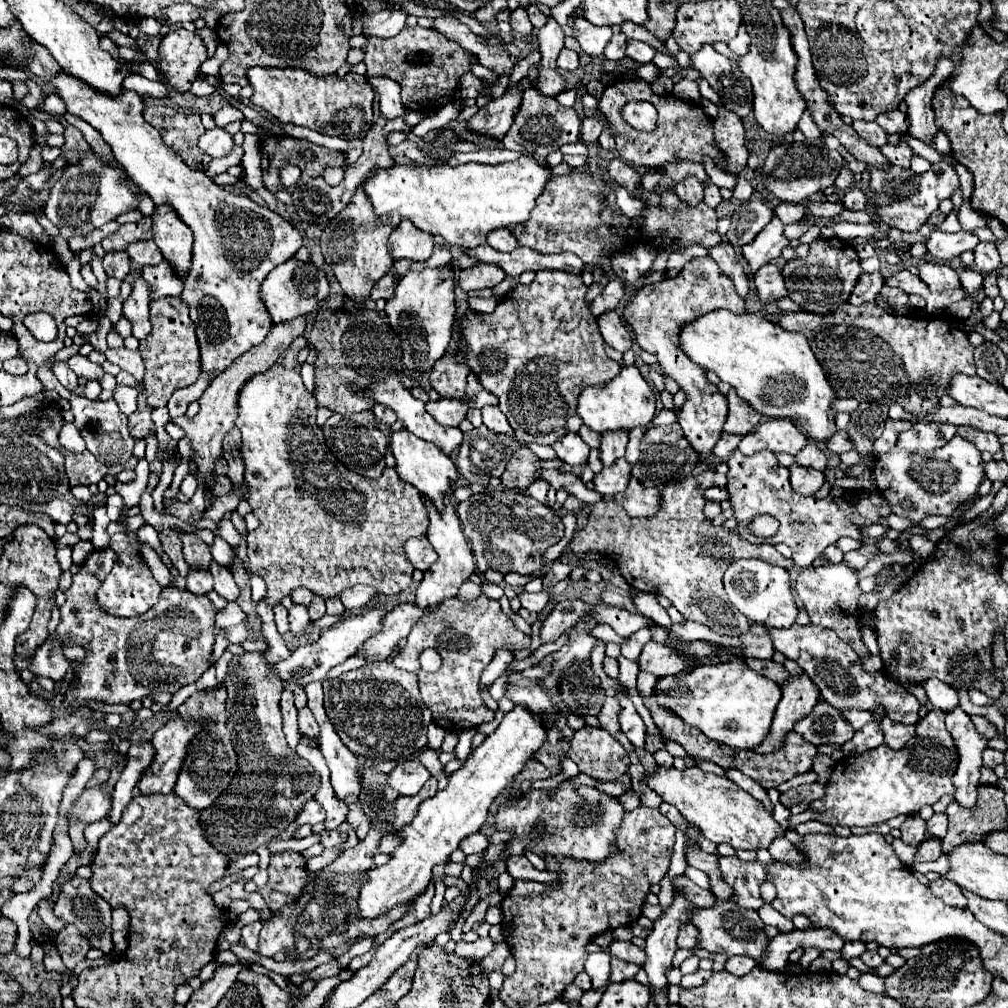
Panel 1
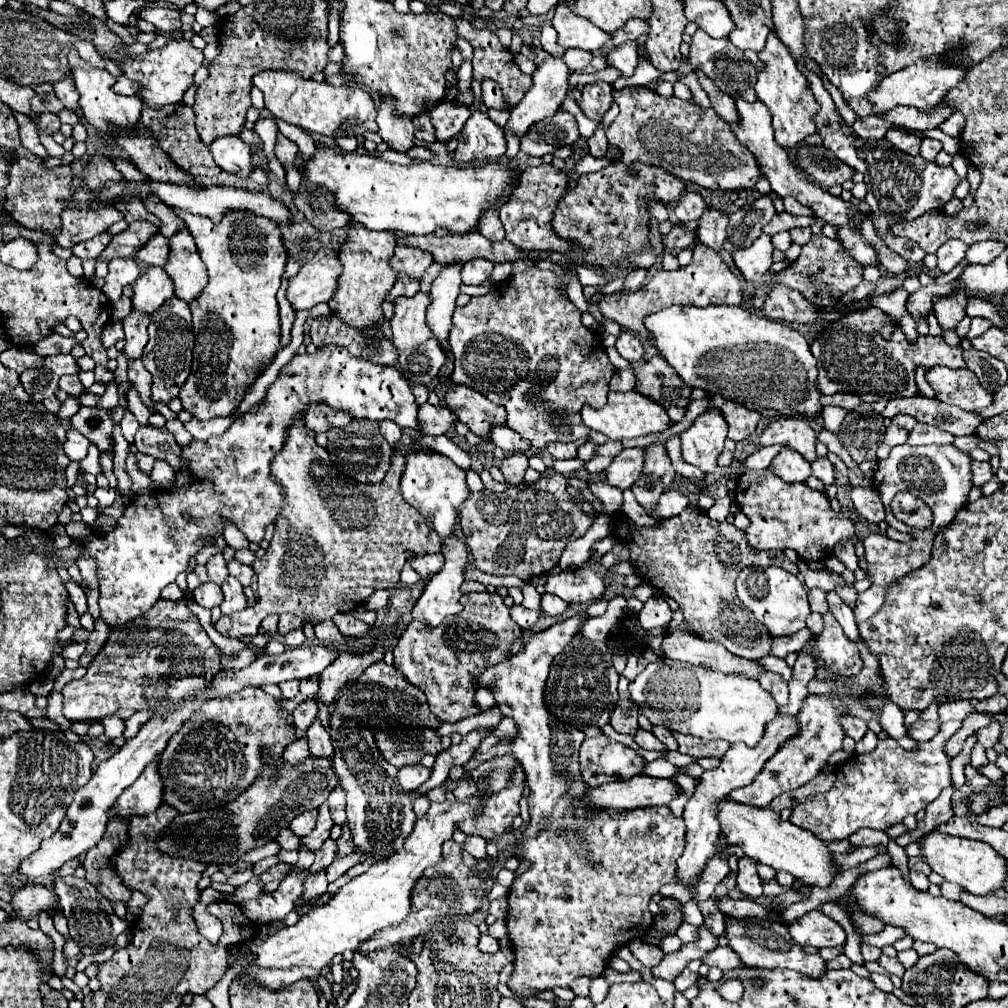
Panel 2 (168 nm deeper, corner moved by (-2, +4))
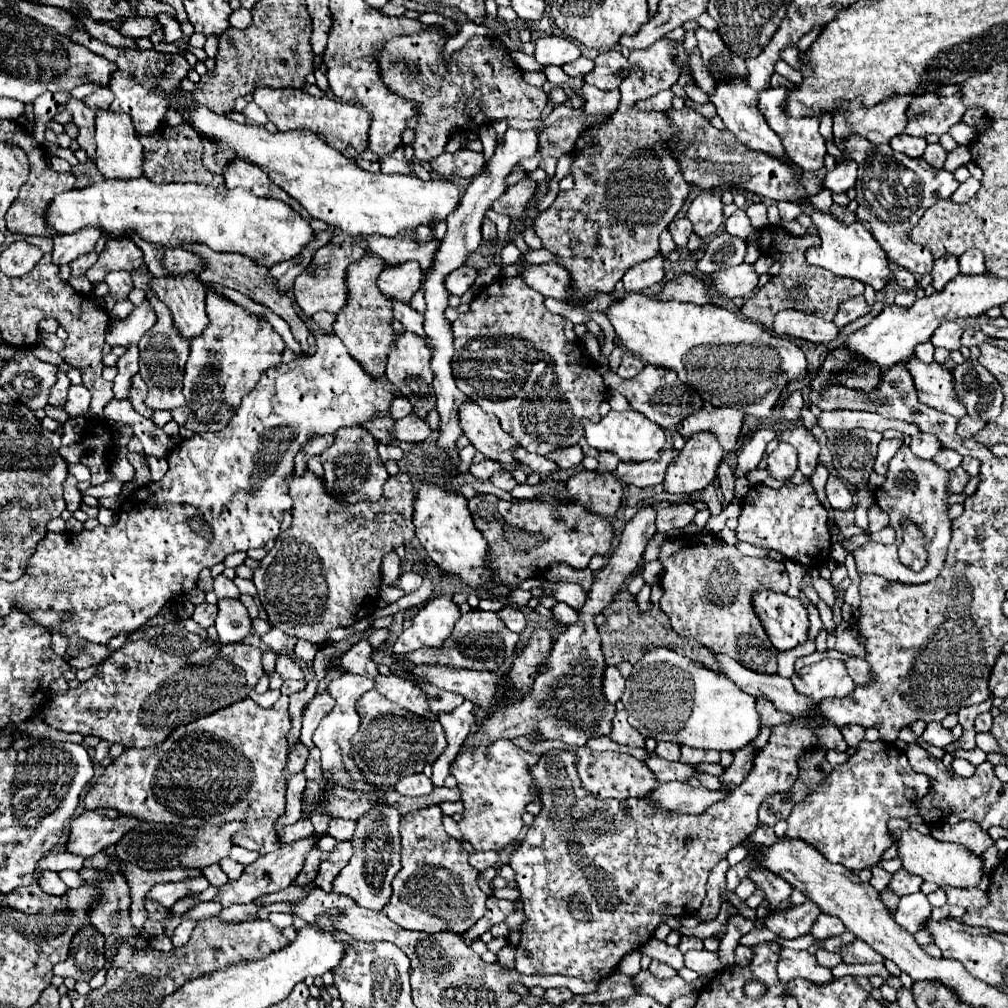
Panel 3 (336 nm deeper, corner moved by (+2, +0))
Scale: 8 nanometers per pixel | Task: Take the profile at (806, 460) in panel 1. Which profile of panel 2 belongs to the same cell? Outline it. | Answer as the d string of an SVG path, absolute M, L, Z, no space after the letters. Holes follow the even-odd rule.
M827 457L815 459L815 463L811 463L811 467L813 467L813 475L817 479L821 479L825 485L835 483L835 467L829 463Z

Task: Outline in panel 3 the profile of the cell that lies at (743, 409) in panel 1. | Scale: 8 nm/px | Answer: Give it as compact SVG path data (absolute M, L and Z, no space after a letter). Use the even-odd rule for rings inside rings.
M715 407L711 411L699 409L699 413L691 413L691 417L683 419L677 425L677 431L687 439L697 431L711 431L717 435L721 447L725 451L733 451L737 437L743 425L743 413L731 407Z

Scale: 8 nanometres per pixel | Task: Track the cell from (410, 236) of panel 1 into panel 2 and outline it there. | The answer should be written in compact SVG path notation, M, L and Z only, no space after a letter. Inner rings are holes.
M395 247L395 255L391 257L391 269L397 273L405 273L409 279L417 281L433 263L431 253L423 253L421 249L399 249Z

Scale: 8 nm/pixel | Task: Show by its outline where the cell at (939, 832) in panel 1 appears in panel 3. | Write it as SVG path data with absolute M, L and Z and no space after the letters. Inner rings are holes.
M959 821L955 825L935 825L931 827L931 835L937 841L953 841L961 843L967 849L971 849L975 855L981 855L985 849L993 845L993 839L987 831L983 831L975 821Z

